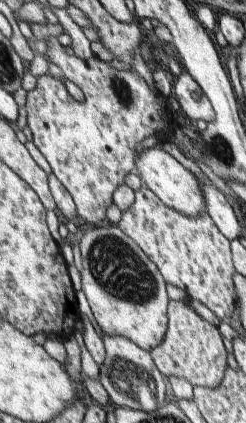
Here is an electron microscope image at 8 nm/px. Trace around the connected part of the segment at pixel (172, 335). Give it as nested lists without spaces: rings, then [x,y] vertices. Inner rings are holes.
[[[170,300],[167,310],[169,323],[164,340],[158,346],[151,348],[150,354],[159,371],[168,376],[182,377],[193,386],[216,388],[225,370],[228,368],[227,352],[222,341],[222,335],[217,326],[212,326],[201,316],[198,316],[185,302]]]

